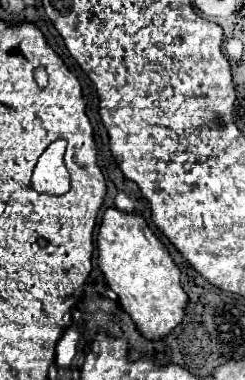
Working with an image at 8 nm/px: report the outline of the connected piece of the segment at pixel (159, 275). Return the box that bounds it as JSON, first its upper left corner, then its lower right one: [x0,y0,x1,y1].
[98,209,188,341]

